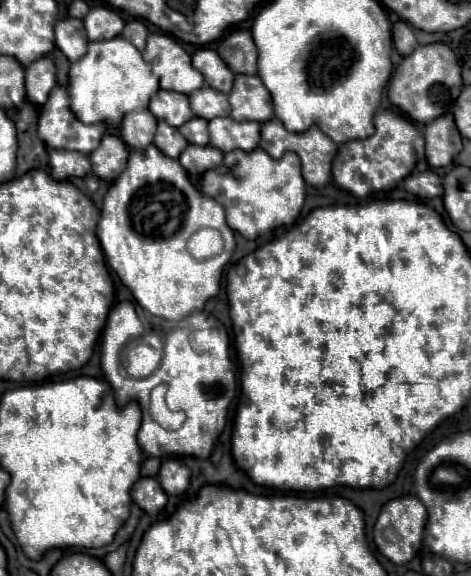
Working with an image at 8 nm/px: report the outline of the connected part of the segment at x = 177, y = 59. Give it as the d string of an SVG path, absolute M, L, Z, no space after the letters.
M149 35L143 59L153 67L161 89L189 95L191 91L203 87L203 75L191 65L189 53L169 35Z

